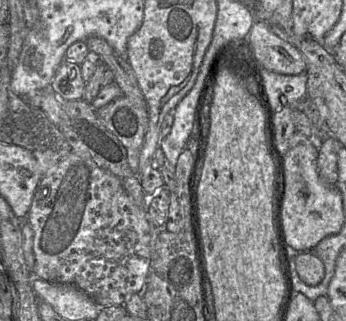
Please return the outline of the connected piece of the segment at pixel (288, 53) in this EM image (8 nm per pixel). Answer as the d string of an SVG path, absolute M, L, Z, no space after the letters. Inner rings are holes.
M266 21L254 22L246 42L259 68L284 75L298 75L307 70L302 53L285 37L274 33Z

